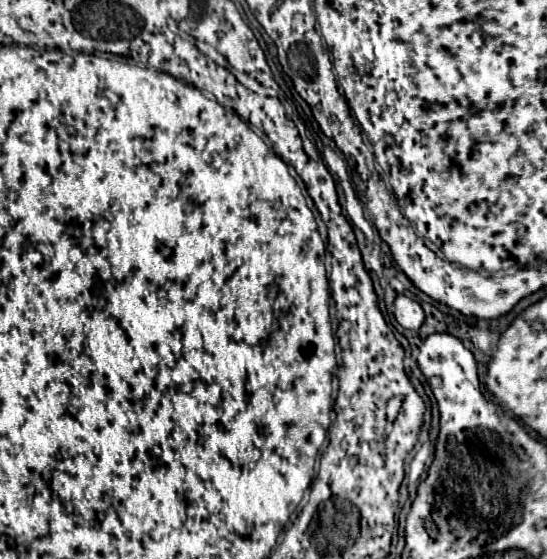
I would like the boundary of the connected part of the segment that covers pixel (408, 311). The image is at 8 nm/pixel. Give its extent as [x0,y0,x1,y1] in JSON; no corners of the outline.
[395,295,425,329]

